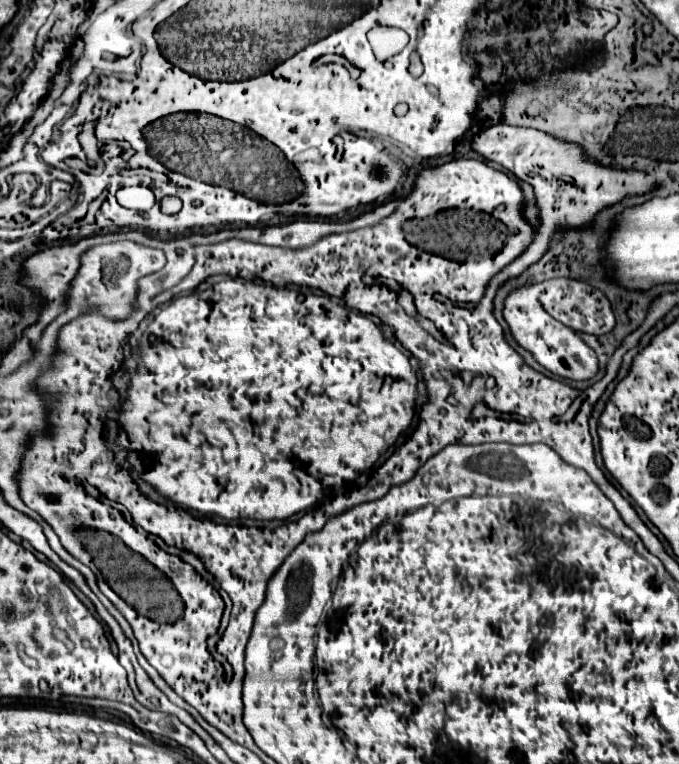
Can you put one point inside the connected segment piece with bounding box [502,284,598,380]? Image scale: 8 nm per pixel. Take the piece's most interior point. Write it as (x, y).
(559, 349)

